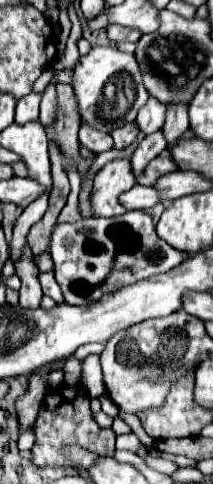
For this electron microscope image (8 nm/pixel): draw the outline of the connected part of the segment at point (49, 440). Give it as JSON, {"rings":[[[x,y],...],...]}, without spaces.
{"rings":[[[61,385],[57,387],[57,391],[45,395],[45,401],[43,401],[43,407],[39,409],[39,415],[37,415],[37,421],[33,425],[33,431],[35,431],[35,445],[31,447],[31,453],[33,453],[33,463],[39,465],[39,467],[45,467],[45,465],[71,465],[69,461],[65,461],[61,457],[61,447],[63,445],[69,445],[69,443],[75,443],[75,445],[81,445],[93,453],[99,453],[99,455],[113,455],[115,451],[115,433],[113,429],[101,429],[91,411],[89,411],[89,395],[87,391],[79,385]]]}

